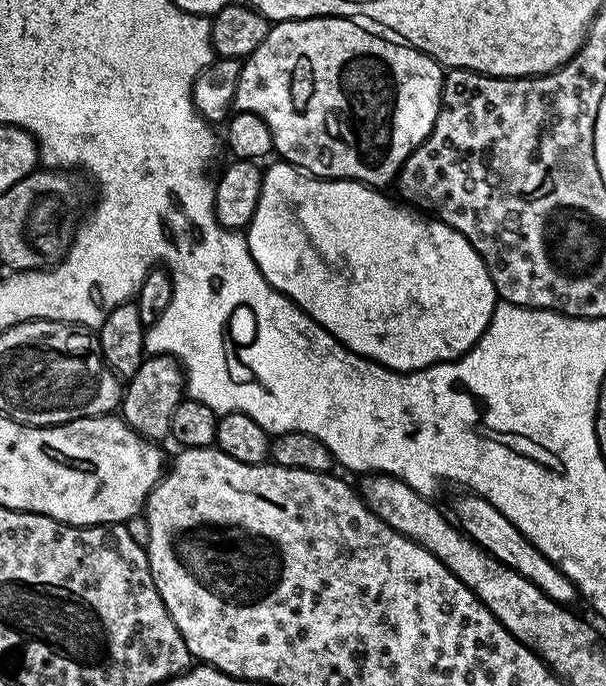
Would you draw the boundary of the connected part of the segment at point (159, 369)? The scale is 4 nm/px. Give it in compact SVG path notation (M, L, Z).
M149 355L138 367L138 372L127 381L118 405L119 415L145 440L163 441L163 436L170 433L170 421L174 418L174 410L178 410L178 402L185 399L186 385L184 369L173 356Z

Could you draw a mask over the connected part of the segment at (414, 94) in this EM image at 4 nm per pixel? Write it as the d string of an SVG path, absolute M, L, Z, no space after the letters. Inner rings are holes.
M311 16L308 20L281 20L279 22L273 23L268 29L266 34L266 42L262 42L262 46L258 46L258 50L254 50L254 54L250 54L248 59L243 61L240 77L238 78L238 90L236 91L236 103L234 105L235 111L243 112L245 114L251 114L257 116L258 119L264 120L264 124L268 127L268 132L272 137L270 137L270 143L274 149L275 155L283 158L287 163L295 164L297 168L317 177L326 180L357 180L359 184L367 184L377 190L383 189L385 186L383 184L388 184L397 179L400 175L400 168L406 162L406 158L410 158L410 154L416 149L419 144L426 137L432 133L432 127L436 124L436 116L440 112L440 97L437 96L436 92L441 95L444 93L444 78L446 75L445 69L439 62L433 58L433 56L428 56L424 52L419 52L418 49L413 48L411 44L406 44L403 42L398 42L396 47L392 48L393 44L380 44L380 40L372 40L372 36L364 36L364 32L360 32L360 23L348 22L344 25L344 32L336 32L336 24L338 24L337 17L334 16Z

